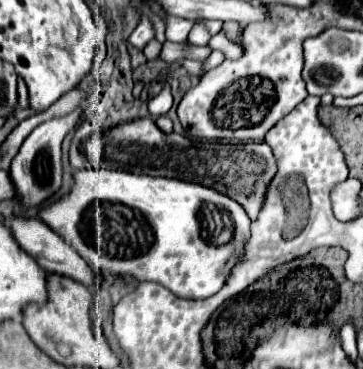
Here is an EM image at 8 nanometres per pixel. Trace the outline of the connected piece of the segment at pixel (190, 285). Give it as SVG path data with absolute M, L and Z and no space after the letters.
M106 169L74 171L74 189L62 201L40 211L40 219L64 239L70 239L72 247L82 251L96 271L114 271L114 275L122 273L134 275L138 281L154 281L184 299L206 299L220 291L230 269L244 257L244 245L250 239L248 215L238 203L218 195L218 191L178 179Z

